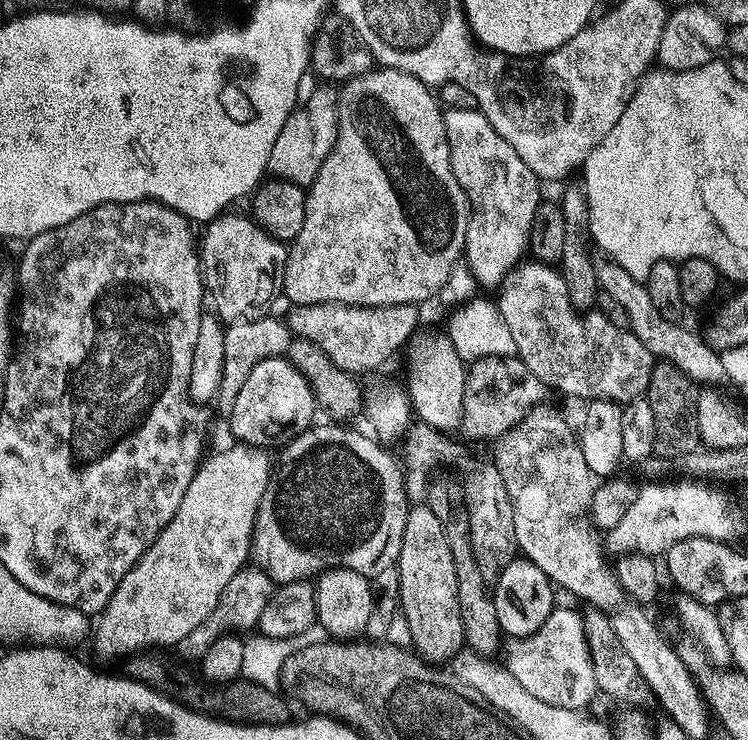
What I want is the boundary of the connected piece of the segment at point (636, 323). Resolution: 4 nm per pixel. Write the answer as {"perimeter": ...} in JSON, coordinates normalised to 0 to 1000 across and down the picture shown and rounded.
{"perimeter":[[[806,350],[797,351],[797,369],[805,393],[816,397],[834,415],[840,443],[856,458],[858,468],[864,468],[864,473],[872,476],[878,488],[906,495],[912,505],[917,505],[936,522],[963,522],[963,518],[973,514],[963,477],[941,461],[940,453],[930,450],[929,454],[922,445],[913,443],[913,436],[885,430],[885,424],[880,424],[880,414],[874,414],[874,407],[869,404],[865,382],[845,376],[822,351]]]}

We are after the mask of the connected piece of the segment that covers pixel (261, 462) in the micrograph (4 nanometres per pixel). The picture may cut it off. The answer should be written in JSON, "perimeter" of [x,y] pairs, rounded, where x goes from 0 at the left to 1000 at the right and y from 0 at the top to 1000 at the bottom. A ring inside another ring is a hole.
{"perimeter":[[[311,599],[311,605],[299,605],[295,611],[289,611],[283,618],[274,620],[263,632],[259,646],[254,651],[254,657],[249,657],[249,669],[243,673],[243,684],[238,684],[238,695],[233,695],[233,700],[222,712],[211,722],[211,727],[199,741],[190,749],[190,754],[172,770],[168,781],[163,781],[163,786],[158,786],[158,792],[152,797],[152,803],[147,808],[147,814],[132,828],[130,841],[126,843],[126,858],[122,861],[123,870],[128,874],[128,881],[139,892],[155,892],[170,889],[183,881],[194,878],[219,878],[223,870],[239,873],[249,862],[249,857],[254,857],[254,851],[259,851],[259,846],[267,846],[275,838],[278,831],[286,824],[286,819],[291,819],[291,808],[297,803],[297,797],[302,797],[302,786],[307,786],[307,781],[313,781],[313,776],[318,776],[318,770],[328,766],[334,757],[334,745],[337,735],[337,712],[342,704],[345,695],[345,684],[350,678],[350,668],[353,658],[358,655],[361,642],[361,622],[358,627],[358,616],[352,604],[338,603],[334,600]]]}

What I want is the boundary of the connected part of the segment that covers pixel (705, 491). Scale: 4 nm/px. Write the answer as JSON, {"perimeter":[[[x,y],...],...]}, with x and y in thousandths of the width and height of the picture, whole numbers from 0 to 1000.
{"perimeter":[[[918,646],[908,650],[910,654],[893,654],[894,651],[866,651],[852,664],[850,672],[842,678],[842,689],[832,695],[826,711],[811,715],[810,741],[818,745],[820,753],[836,751],[840,746],[860,746],[882,754],[893,747],[901,732],[912,732],[912,727],[949,727],[951,730],[972,731],[973,718],[979,714],[979,703],[973,699],[973,681],[968,670],[956,658],[941,651],[926,651]]]}

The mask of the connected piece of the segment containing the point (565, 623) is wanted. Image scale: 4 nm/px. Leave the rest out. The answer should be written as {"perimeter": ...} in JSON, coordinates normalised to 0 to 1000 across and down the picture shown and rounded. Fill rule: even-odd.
{"perimeter":[[[739,820],[738,828],[719,846],[719,851],[707,859],[683,866],[679,876],[676,901],[693,922],[714,943],[735,954],[785,958],[786,950],[799,941],[795,924],[794,900],[786,877],[785,857],[781,854],[782,834],[765,822]]]}

